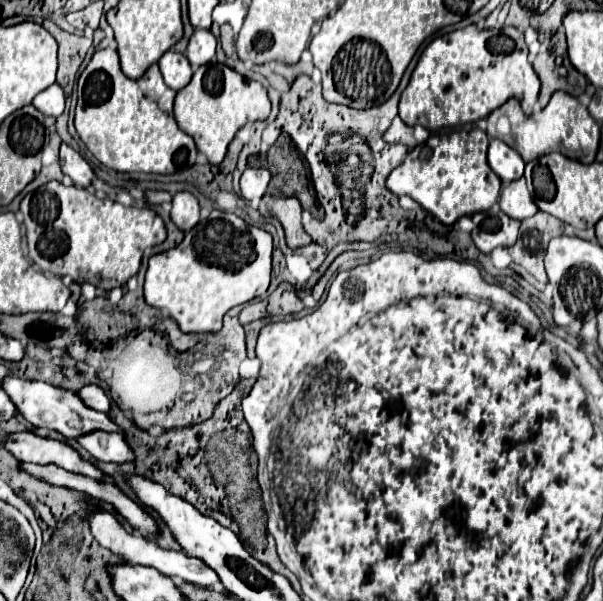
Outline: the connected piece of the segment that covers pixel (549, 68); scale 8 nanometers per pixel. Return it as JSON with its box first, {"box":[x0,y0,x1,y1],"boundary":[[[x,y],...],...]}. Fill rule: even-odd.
{"box":[534,50,576,108],"boundary":[[[548,50],[548,52],[542,52],[536,56],[534,60],[534,70],[542,82],[542,88],[540,88],[540,106],[544,108],[550,100],[550,96],[556,92],[556,90],[572,90],[572,86],[576,86],[576,74],[570,74],[570,82],[566,80],[566,76],[560,74],[558,70],[558,56]]]}

